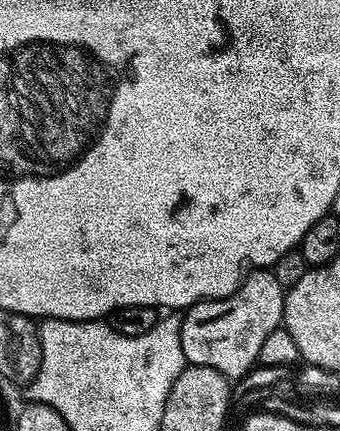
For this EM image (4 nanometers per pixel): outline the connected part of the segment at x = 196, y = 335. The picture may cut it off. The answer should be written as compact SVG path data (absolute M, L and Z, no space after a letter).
M252 270L244 275L242 284L233 294L220 300L201 300L197 304L192 304L186 309L181 320L181 350L188 365L209 366L222 376L226 376L228 381L240 381L256 367L265 337L273 334L273 330L282 325L284 295L285 289L281 286L281 282L277 282L274 271Z

